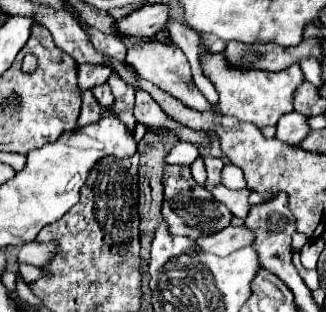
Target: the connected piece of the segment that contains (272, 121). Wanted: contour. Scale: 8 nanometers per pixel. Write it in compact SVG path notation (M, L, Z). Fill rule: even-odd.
M204 51L200 53L200 61L202 61L204 75L214 83L220 95L218 109L222 115L230 115L240 121L254 123L256 127L262 129L266 125L276 125L284 113L294 111L294 87L298 87L298 83L304 81L304 73L298 65L292 65L286 71L278 71L278 73L238 71L238 69L228 67L222 53L212 55Z

